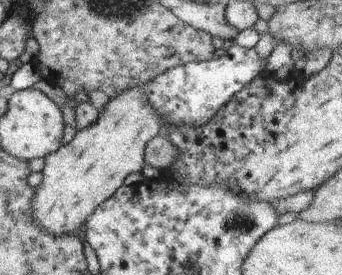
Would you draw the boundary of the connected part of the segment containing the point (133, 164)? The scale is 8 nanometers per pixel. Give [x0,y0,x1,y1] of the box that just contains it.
[32,84,164,236]

